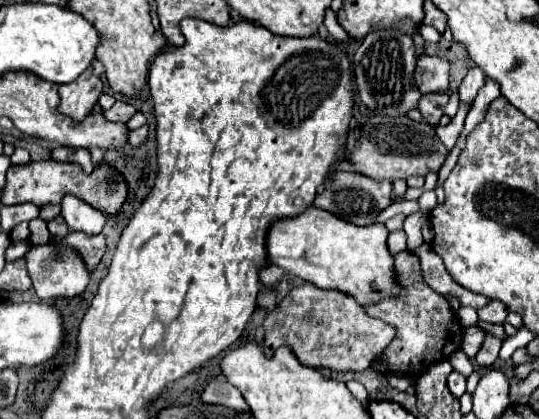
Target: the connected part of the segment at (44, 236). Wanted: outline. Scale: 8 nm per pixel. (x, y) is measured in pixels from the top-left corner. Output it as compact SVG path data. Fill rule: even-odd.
M33 219L29 223L29 229L31 229L31 243L47 243L51 239L47 223L41 223L41 219Z

